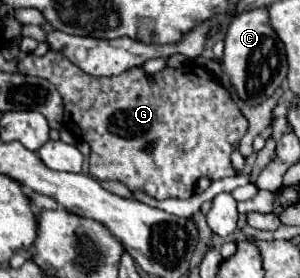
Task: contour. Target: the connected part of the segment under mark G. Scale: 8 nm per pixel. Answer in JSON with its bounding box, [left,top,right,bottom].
[19,50,247,200]

